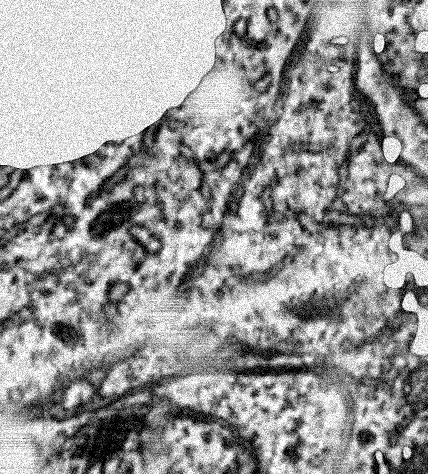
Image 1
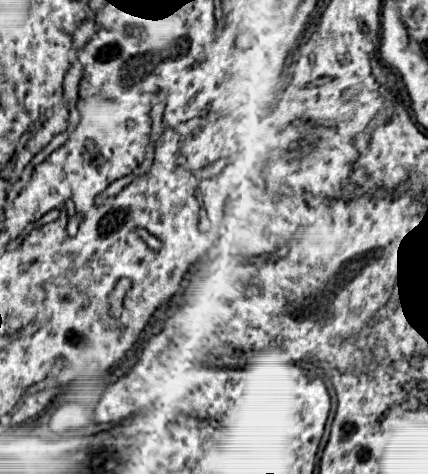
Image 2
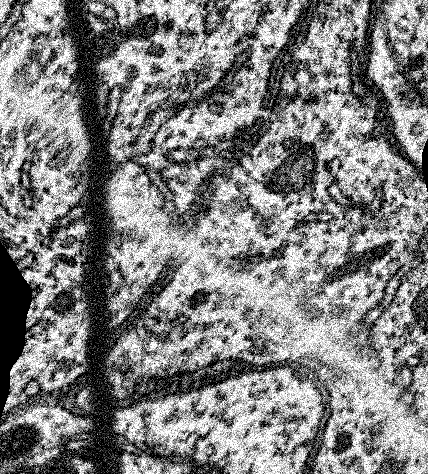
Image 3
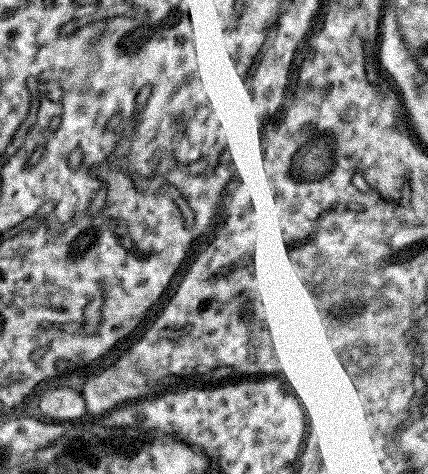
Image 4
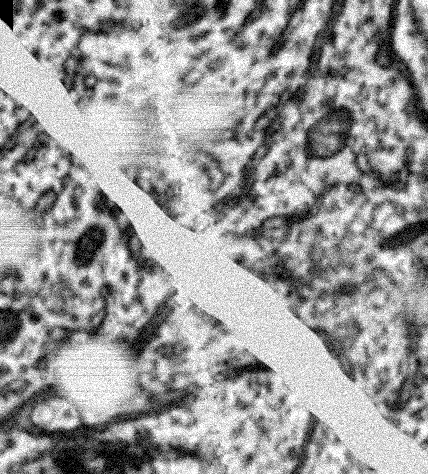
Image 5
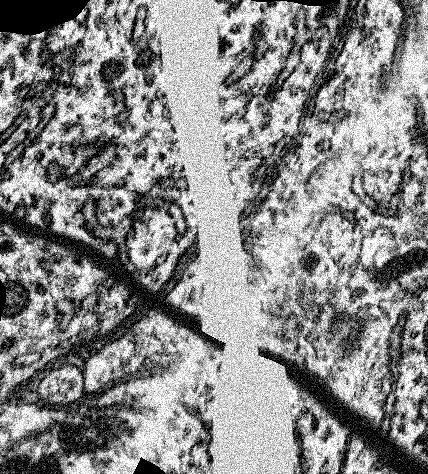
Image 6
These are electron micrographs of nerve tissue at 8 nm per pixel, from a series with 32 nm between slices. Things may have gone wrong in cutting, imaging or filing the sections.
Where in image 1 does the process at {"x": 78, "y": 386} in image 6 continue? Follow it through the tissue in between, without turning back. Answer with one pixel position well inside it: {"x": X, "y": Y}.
{"x": 81, "y": 393}

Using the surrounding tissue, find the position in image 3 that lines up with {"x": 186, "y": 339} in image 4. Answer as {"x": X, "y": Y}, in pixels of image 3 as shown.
{"x": 177, "y": 331}

